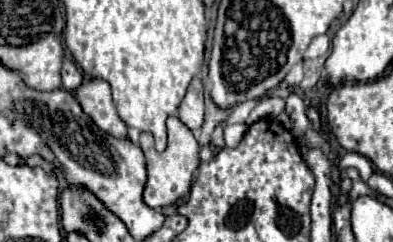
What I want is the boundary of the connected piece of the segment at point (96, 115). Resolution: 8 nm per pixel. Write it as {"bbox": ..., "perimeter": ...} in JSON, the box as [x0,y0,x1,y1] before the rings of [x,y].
{"bbox":[75,80,129,138],"perimeter":[[[89,80],[81,84],[81,88],[75,92],[75,98],[79,100],[83,112],[107,134],[113,138],[129,138],[125,122],[119,118],[117,108],[111,98],[111,86],[105,80]]]}

